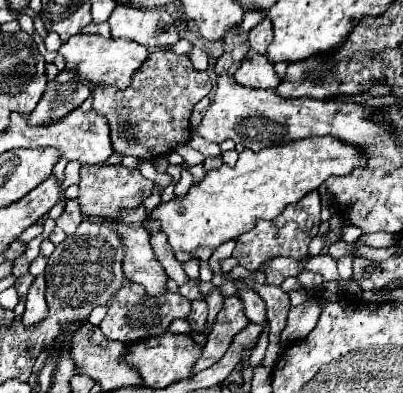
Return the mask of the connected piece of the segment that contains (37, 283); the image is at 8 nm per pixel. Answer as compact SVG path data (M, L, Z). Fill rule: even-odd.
M39 274L35 276L29 292L27 292L27 300L25 300L25 314L23 314L23 322L25 326L31 326L39 320L43 320L47 316L47 304L45 304L45 276Z

